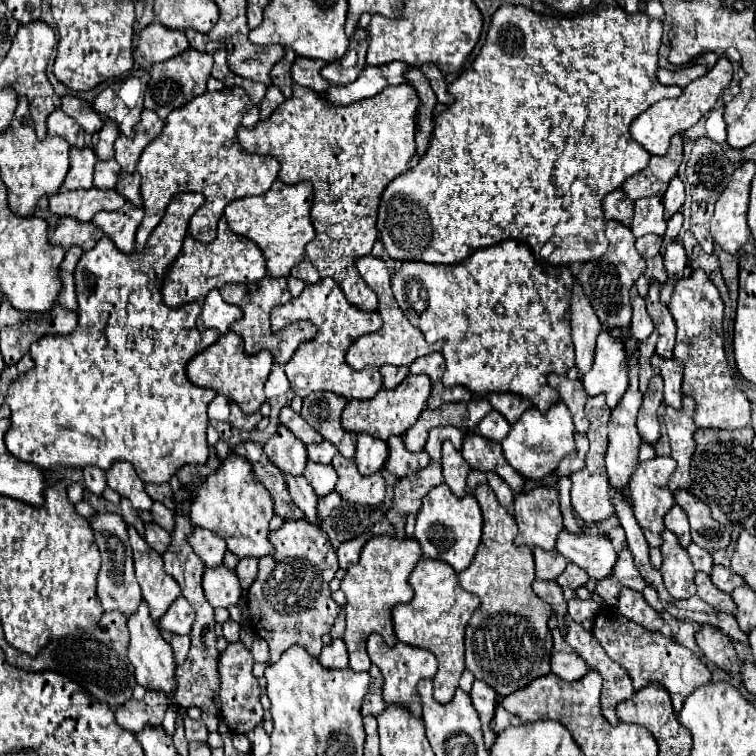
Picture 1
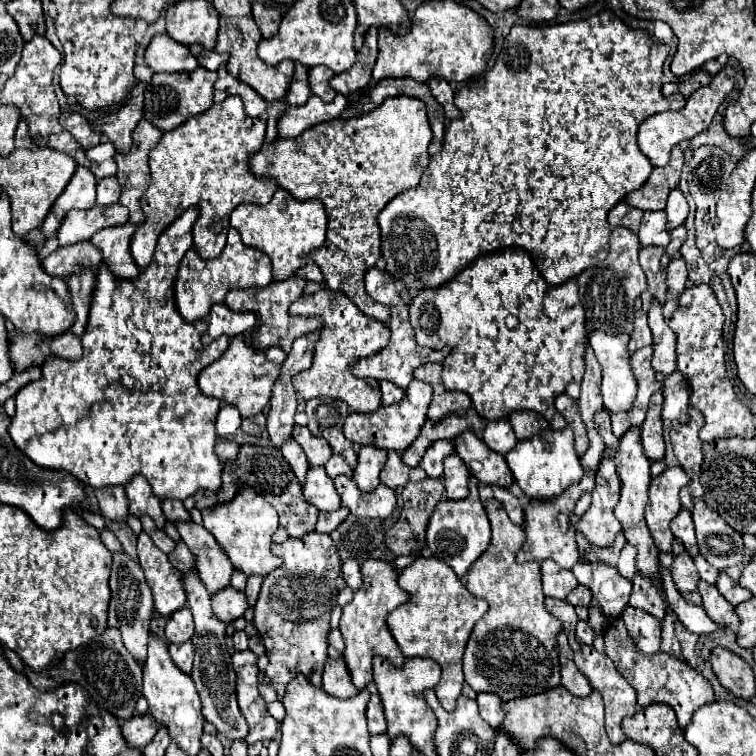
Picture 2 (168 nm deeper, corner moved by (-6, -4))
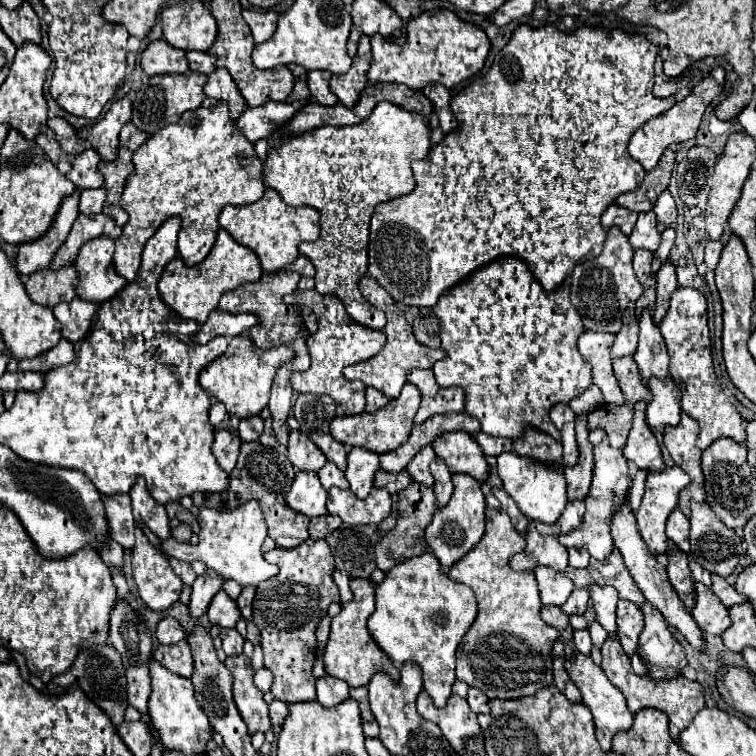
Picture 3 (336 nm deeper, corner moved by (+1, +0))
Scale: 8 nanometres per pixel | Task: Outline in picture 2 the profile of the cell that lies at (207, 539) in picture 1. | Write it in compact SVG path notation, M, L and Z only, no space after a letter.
M178 522L176 528L196 558L196 570L206 590L216 594L218 590L226 588L234 568L224 550L214 542L214 536L202 524L194 522Z

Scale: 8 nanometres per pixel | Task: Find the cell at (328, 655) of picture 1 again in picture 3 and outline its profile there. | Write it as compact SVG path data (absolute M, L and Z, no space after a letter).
M329 674L317 680L317 702L323 706L337 706L349 698L349 686Z

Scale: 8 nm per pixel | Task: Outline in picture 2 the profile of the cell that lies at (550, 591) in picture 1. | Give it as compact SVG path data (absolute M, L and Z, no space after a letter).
M546 598L546 610L552 612L556 616L558 612L558 618L562 620L564 624L564 632L568 636L568 642L572 646L572 650L578 650L580 642L576 640L576 634L574 634L574 628L576 628L576 622L578 622L578 616L574 612L574 606L570 606L566 600L554 600L554 598Z

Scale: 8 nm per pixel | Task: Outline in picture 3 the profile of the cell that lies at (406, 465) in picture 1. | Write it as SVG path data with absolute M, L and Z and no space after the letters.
M379 470L379 472L375 474L375 486L387 488L391 494L393 494L393 492L399 492L399 490L403 488L401 482L397 480L397 476L395 476L395 474L389 474L389 472L385 472L385 470Z

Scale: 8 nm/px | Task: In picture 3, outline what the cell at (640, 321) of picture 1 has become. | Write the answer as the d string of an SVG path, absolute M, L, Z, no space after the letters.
M629 314L623 320L623 328L615 336L615 344L611 346L611 356L613 358L621 358L621 356L635 354L635 350L637 350L637 338L639 338L639 324L637 324L635 314Z

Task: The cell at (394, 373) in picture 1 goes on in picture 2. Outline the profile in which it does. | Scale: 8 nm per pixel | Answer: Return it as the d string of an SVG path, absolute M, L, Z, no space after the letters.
M386 380L380 382L380 390L382 390L382 406L390 406L394 402L400 402L404 396L404 392L398 386L394 386L392 382L386 382Z

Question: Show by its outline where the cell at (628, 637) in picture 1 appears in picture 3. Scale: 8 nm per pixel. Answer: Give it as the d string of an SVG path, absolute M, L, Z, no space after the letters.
M609 636L605 640L605 644L601 648L601 654L603 654L601 668L607 674L607 678L623 692L623 696L627 700L629 712L635 714L641 708L657 708L657 710L663 710L669 716L669 732L671 732L671 736L675 740L679 738L679 732L685 726L689 726L689 722L693 720L693 716L705 706L703 686L699 682L687 680L683 676L663 678L663 680L653 680L653 678L647 678L647 676L637 676L633 672L633 668L631 668L631 660L629 660L629 656L625 656L625 652L623 652L621 642L619 642L617 636Z

